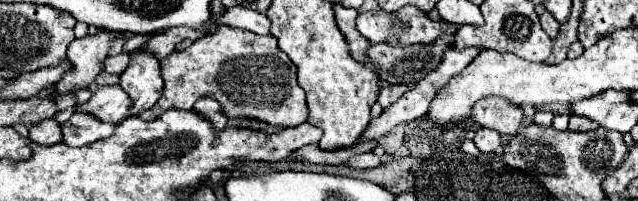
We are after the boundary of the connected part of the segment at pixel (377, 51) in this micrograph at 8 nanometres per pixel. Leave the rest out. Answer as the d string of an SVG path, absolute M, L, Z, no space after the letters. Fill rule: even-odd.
M443 35L439 43L391 47L387 43L371 45L365 57L379 69L379 79L389 85L415 85L423 75L433 71L443 59L443 51L451 47L453 35Z

